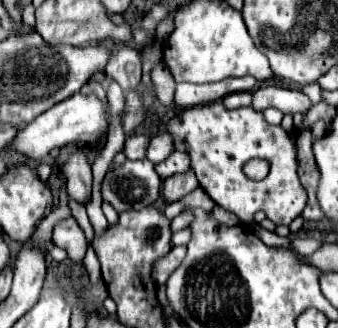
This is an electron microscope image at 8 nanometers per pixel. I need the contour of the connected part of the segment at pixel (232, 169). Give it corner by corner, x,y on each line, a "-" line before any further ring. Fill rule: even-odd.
210,102
202,106
182,108
166,124
166,132
172,136
174,150
190,156
190,166
202,186
202,190
224,210
234,212
242,224
252,224
258,210
264,210
274,224
290,224
306,206
306,192
298,182
298,162
292,138
280,128
264,122
262,112
248,108
228,110
224,104
-
252,158
266,158
270,162
270,174
254,182
244,176
242,166

